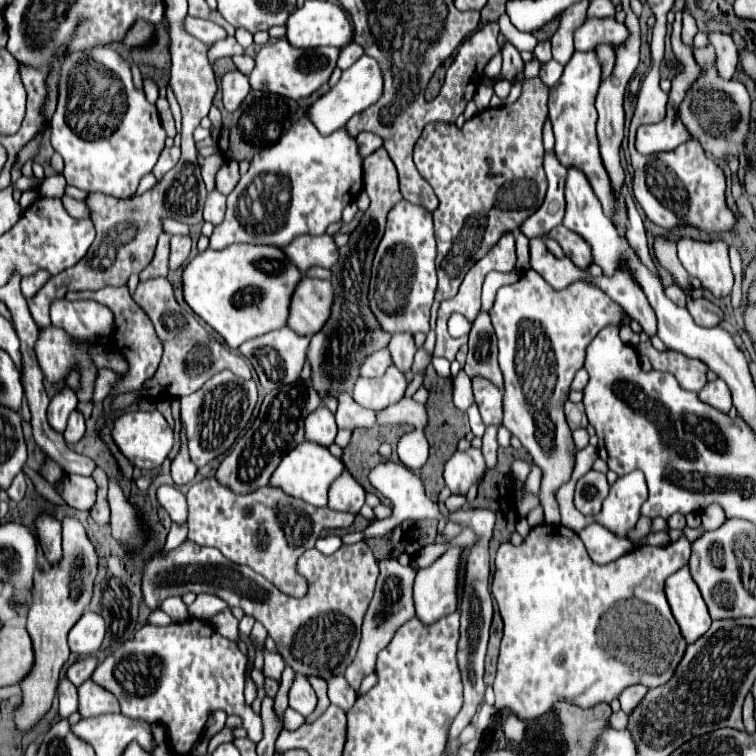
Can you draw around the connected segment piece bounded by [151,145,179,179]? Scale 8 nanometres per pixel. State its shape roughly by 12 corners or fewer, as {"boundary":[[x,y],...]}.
{"boundary":[[165,147],[153,173],[161,179],[177,161],[179,147]]}

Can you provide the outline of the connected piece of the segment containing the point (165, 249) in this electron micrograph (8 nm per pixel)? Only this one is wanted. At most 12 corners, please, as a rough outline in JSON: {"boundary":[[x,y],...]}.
{"boundary":[[169,233],[159,237],[153,261],[139,273],[141,281],[167,277]]}

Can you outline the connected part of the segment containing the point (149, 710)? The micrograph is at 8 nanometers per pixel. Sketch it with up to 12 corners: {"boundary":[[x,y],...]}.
{"boundary":[[193,619],[141,627],[91,679],[189,755],[243,701],[247,655]]}

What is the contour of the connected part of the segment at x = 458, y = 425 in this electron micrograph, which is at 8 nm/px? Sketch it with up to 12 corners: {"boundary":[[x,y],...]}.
{"boundary":[[425,373],[429,457],[419,477],[429,499],[445,487],[443,467],[469,433],[453,405],[451,379]]}

